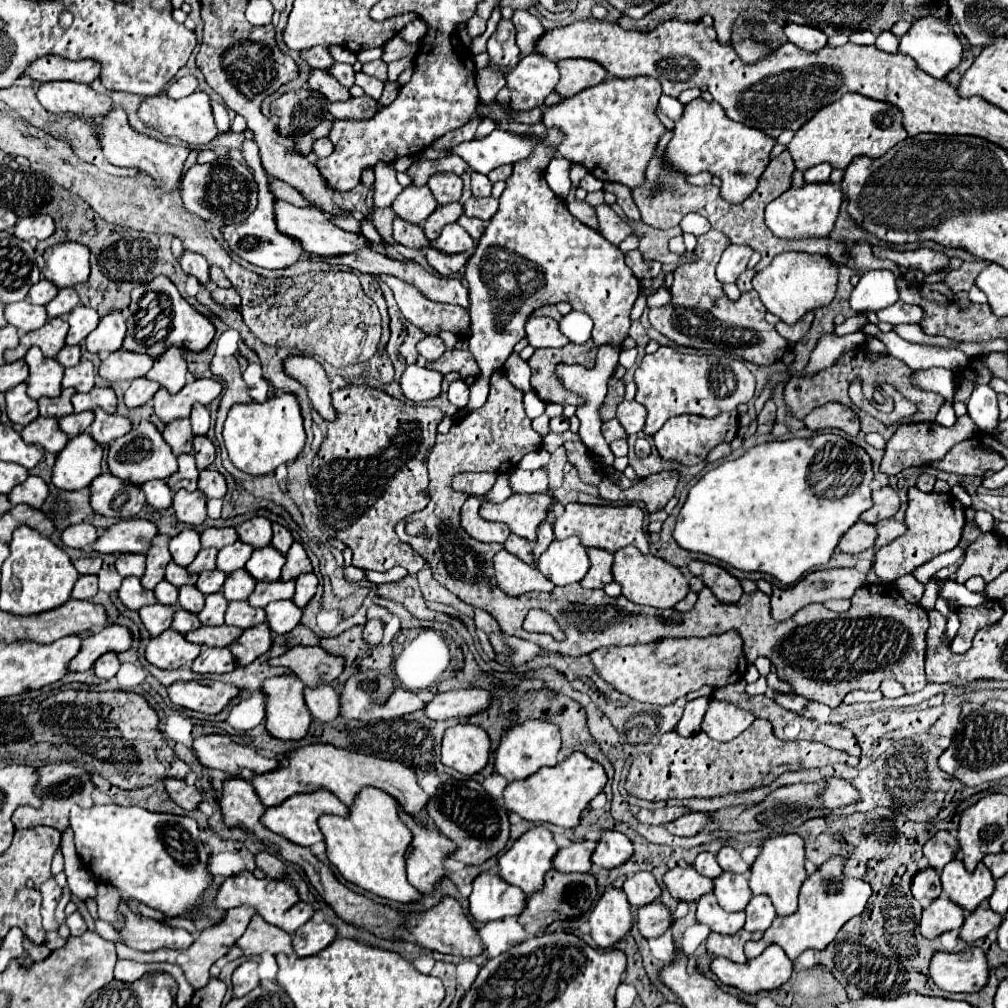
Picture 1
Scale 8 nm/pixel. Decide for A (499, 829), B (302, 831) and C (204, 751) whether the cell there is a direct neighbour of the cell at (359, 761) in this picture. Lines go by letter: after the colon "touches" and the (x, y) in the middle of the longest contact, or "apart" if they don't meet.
A: touches (427, 813)
B: touches (309, 794)
C: touches (268, 772)

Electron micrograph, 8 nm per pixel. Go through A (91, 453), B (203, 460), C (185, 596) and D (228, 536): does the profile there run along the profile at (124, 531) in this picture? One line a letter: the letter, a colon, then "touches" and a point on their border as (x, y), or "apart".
A: apart
B: apart
C: apart
D: apart

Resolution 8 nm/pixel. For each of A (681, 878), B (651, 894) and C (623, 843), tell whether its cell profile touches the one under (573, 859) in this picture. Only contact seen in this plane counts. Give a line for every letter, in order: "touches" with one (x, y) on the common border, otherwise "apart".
A: apart
B: apart
C: touches (592, 853)

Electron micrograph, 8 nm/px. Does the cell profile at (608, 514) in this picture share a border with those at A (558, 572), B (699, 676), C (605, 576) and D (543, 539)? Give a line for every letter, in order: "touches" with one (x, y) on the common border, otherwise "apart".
A: touches (572, 535)
B: apart
C: touches (600, 549)
D: touches (552, 528)

